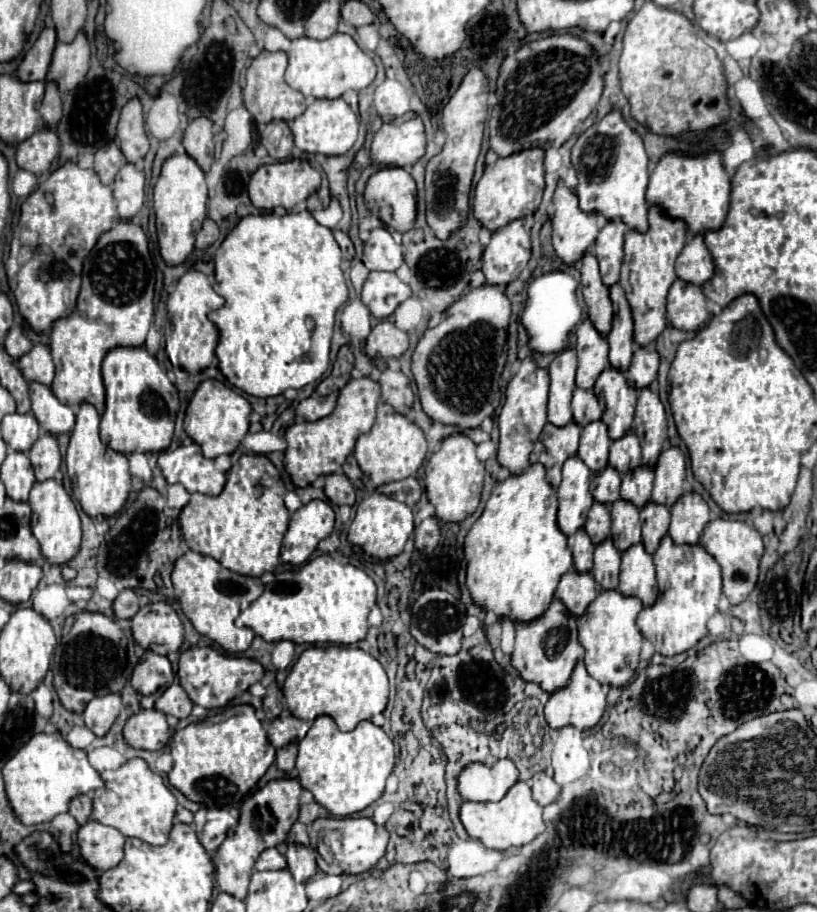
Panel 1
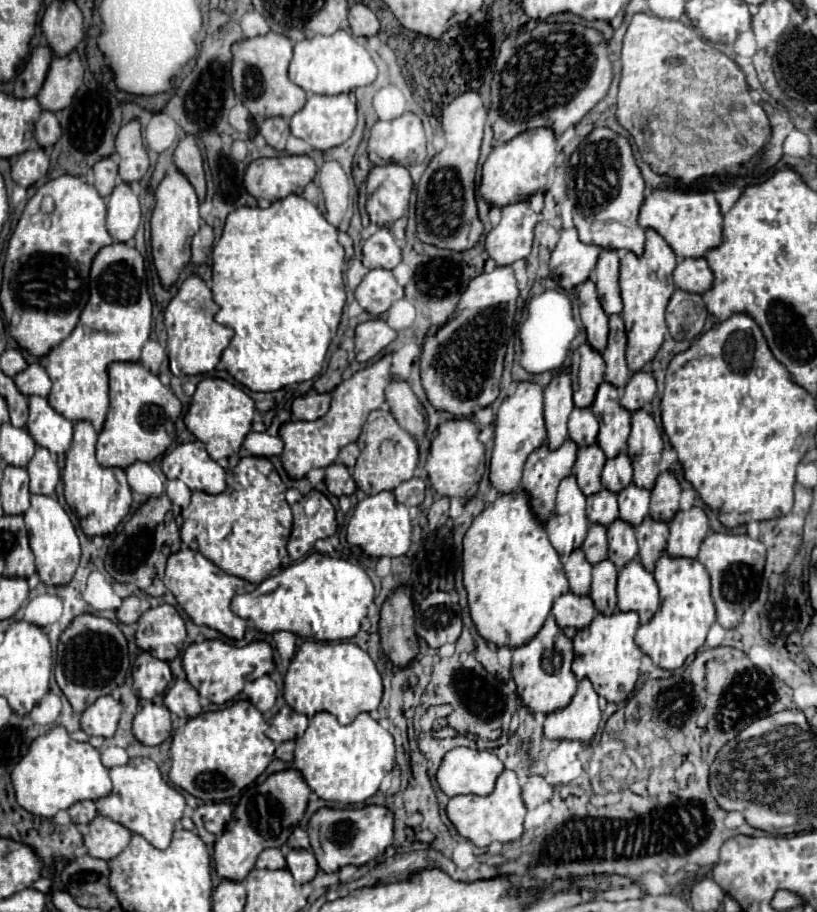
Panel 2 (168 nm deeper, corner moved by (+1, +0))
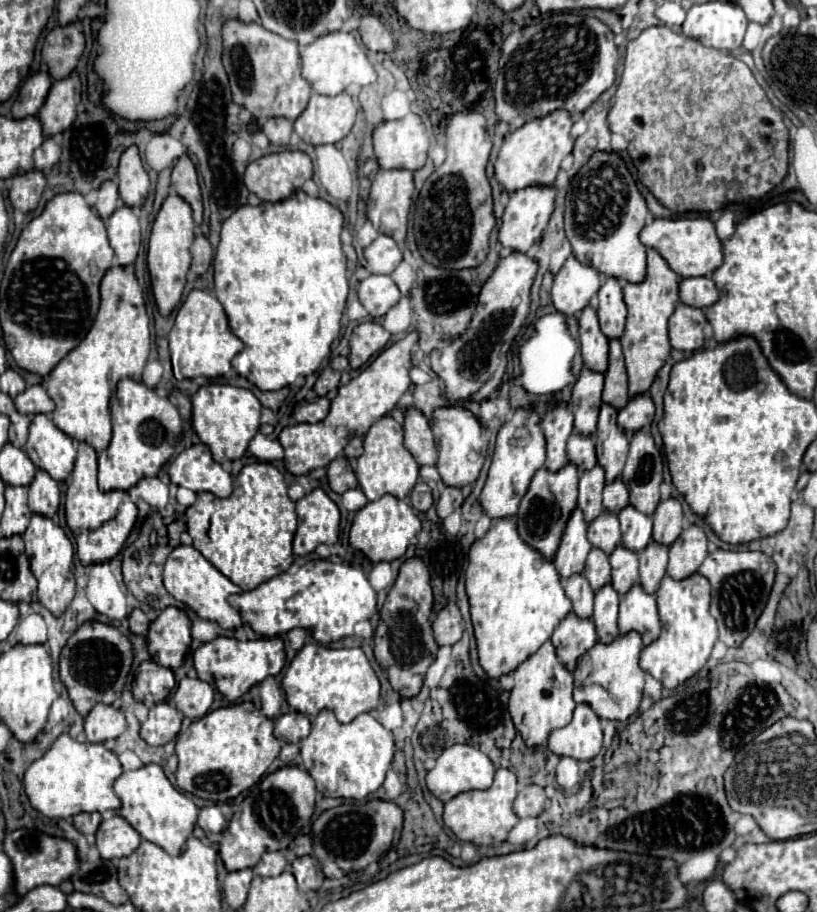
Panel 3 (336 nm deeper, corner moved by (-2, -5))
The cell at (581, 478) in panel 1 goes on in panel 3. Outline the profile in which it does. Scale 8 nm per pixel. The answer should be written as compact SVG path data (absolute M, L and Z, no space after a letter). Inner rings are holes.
M574 509L562 533L560 547L554 555L554 563L556 563L560 577L566 579L568 575L576 571L584 571L584 563L586 563L590 549L592 545L588 543L588 537L586 537L584 513L580 509Z

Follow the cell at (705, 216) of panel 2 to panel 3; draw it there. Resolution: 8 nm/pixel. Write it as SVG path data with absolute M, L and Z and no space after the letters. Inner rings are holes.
M708 217L654 219L642 229L640 241L646 247L656 247L680 277L710 275L722 263L722 241L716 235L716 225Z

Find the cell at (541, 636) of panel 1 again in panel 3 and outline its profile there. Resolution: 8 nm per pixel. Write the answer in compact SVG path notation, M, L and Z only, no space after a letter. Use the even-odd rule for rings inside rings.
M546 641L534 655L514 669L514 689L510 693L510 715L516 729L522 733L526 745L542 745L554 729L572 721L576 701L572 699L572 673L558 659L552 641Z

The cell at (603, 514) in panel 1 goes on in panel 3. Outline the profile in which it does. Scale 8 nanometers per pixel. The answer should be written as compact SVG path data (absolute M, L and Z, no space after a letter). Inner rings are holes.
M592 547L590 555L586 559L584 575L588 575L588 581L592 583L594 591L596 591L596 587L602 587L604 583L610 581L610 563L608 563L608 555L602 549Z

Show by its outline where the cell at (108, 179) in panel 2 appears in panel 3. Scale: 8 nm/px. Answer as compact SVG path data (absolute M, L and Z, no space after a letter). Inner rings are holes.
M104 181L98 189L98 201L96 201L96 211L102 219L112 215L116 207L120 205L120 195L118 195L118 185L114 181Z

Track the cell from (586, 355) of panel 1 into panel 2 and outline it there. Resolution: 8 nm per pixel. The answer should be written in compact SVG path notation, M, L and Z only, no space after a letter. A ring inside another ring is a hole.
M589 344L579 346L571 356L571 382L575 406L591 406L597 386L603 382L605 362Z

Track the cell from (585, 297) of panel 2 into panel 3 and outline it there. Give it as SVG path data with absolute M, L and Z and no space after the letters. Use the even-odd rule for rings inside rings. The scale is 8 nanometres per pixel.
M592 305L582 309L578 325L580 325L580 347L582 347L580 351L584 365L592 371L604 373L608 367L608 337L600 331L598 315Z

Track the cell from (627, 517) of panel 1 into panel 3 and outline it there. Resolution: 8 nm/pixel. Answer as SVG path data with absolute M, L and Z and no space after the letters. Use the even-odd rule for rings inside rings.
M622 543L612 551L610 555L612 565L612 587L620 595L632 587L632 583L638 581L638 553L632 549L626 549Z

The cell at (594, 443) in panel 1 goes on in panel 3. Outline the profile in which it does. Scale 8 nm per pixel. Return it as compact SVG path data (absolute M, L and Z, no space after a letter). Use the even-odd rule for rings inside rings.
M600 465L582 471L580 475L580 495L578 495L578 507L584 511L586 521L590 523L600 511L604 511L602 505L602 489L604 489L604 469Z

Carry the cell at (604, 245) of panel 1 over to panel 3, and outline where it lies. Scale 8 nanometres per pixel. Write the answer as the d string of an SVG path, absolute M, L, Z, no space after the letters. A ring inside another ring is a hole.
M606 277L598 291L598 319L600 329L608 339L620 337L626 323L626 303L622 299L622 285L618 277Z

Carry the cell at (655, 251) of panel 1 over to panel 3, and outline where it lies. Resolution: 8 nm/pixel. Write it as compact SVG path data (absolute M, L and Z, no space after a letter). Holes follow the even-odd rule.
M648 249L646 279L642 283L626 281L622 289L624 289L624 301L628 305L628 319L626 319L626 331L620 337L620 343L626 357L628 391L632 397L632 395L638 395L640 391L650 389L658 369L664 365L672 349L668 341L668 319L674 313L674 307L678 305L678 275L670 269L666 259L656 249Z

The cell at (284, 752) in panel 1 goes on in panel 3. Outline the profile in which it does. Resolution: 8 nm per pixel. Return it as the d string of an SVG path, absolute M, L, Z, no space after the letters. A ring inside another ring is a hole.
M286 743L286 745L282 747L282 751L280 751L280 759L282 759L286 765L290 765L290 763L294 763L294 759L298 757L298 753L300 753L300 747L298 747L296 743Z

